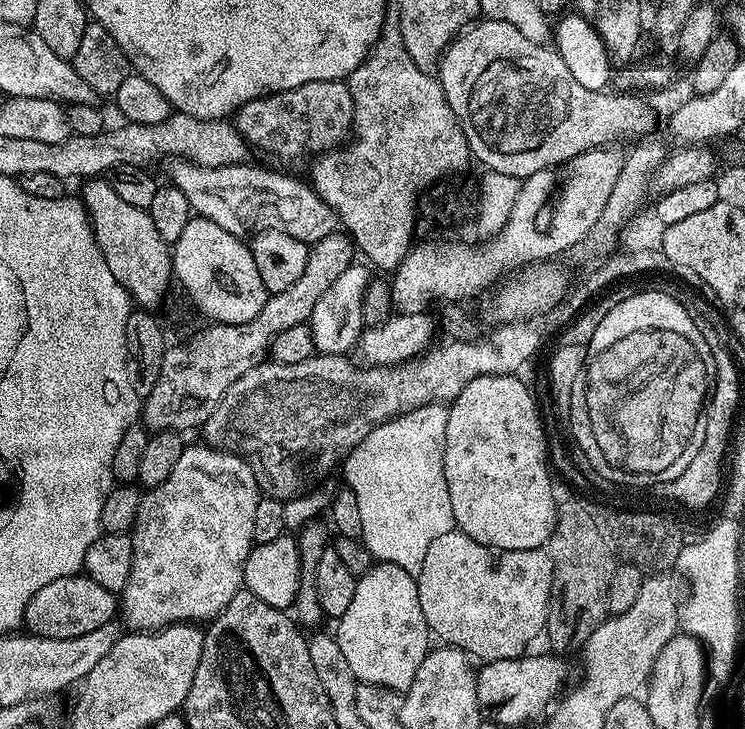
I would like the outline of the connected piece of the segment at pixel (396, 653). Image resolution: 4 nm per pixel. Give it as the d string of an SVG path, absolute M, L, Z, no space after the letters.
M373 563L357 579L350 607L335 624L338 646L342 646L342 655L359 683L393 688L401 694L407 692L414 674L418 674L418 666L422 666L430 651L430 633L422 614L422 602L418 602L415 576L402 570L402 566Z

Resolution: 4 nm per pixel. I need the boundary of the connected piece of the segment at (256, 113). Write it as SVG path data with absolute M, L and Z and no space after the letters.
M323 80L306 82L302 86L294 86L294 90L282 90L269 96L260 96L254 102L246 102L246 106L234 113L234 123L245 142L255 151L257 148L276 160L300 160L303 156L311 157L335 149L353 131L353 114L354 102L350 98L347 83L343 80Z

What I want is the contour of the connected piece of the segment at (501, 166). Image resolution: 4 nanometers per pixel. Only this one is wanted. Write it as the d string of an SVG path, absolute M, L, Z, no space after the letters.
M480 18L469 24L448 45L444 53L441 54L438 79L442 90L446 94L446 102L450 106L450 110L454 110L454 114L466 134L469 153L475 159L477 156L485 164L483 167L487 171L498 171L499 174L508 174L517 178L523 178L534 174L538 170L546 170L547 168L555 169L557 167L556 164L561 164L561 166L567 165L578 154L589 152L591 148L612 146L620 142L616 140L628 140L627 142L632 142L637 138L651 137L655 133L652 131L656 128L656 116L652 113L652 108L646 101L639 100L636 96L628 96L632 94L615 96L612 90L590 90L586 86L580 85L578 78L574 78L574 74L570 74L570 69L566 66L566 62L562 62L562 58L556 53L555 47L549 46L548 44L535 44L534 42L530 42L530 38L525 38L522 35L522 30L518 30L513 24L505 20Z

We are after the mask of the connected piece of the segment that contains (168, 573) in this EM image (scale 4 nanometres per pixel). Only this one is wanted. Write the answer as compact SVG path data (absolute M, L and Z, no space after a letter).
M189 443L182 450L182 458L178 458L178 463L174 465L174 471L162 486L149 488L140 497L140 505L137 510L136 523L130 531L132 538L132 565L130 566L130 578L126 582L122 595L118 600L118 608L124 612L122 624L125 629L135 630L137 633L151 632L162 629L169 624L186 624L189 622L211 622L224 611L225 606L242 590L244 582L244 567L246 558L252 553L254 547L252 535L254 534L254 510L262 498L262 489L256 478L256 469L244 459L243 456L225 450L219 446L209 446L207 443Z

